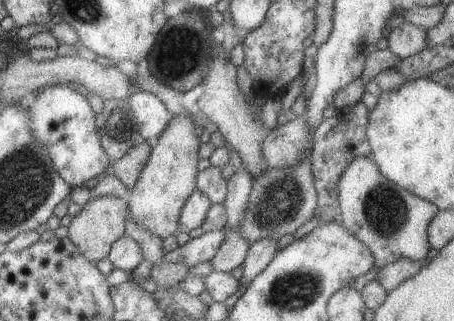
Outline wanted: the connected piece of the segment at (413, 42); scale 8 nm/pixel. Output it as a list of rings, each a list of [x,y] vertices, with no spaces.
[[[405,22],[391,29],[387,48],[400,59],[419,53],[427,47],[427,34],[423,28]]]

